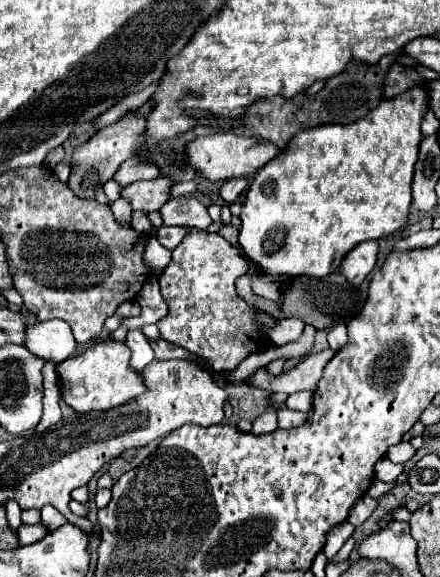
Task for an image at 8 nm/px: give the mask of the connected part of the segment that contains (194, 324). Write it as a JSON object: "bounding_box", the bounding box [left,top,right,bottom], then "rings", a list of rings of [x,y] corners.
{"bounding_box":[157,231,277,373],"rings":[[[205,231],[185,235],[183,241],[179,243],[179,247],[173,251],[171,263],[159,275],[161,295],[165,297],[165,303],[169,309],[169,313],[157,323],[161,339],[175,343],[195,355],[205,357],[211,363],[211,367],[219,373],[237,369],[245,357],[269,347],[269,339],[267,339],[267,333],[263,331],[263,327],[275,327],[277,321],[269,313],[249,305],[235,291],[235,281],[239,277],[247,275],[247,271],[249,271],[249,263],[223,237],[219,237],[215,233],[205,233]]]}

